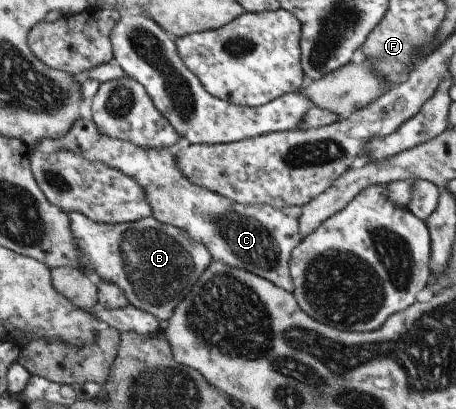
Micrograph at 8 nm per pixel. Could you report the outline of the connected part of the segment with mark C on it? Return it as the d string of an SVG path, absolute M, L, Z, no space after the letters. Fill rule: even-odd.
M80 118L64 138L59 140L45 139L35 150L47 154L69 151L84 156L87 160L108 164L108 167L120 170L127 176L135 178L143 187L146 199L152 206L152 216L158 221L186 230L194 239L203 243L211 251L214 260L267 279L270 283L291 293L294 281L290 276L290 255L302 238L298 229L298 216L301 212L301 206L273 208L266 204L238 203L188 179L177 166L175 155L172 155L169 148L149 150L129 141L109 138L99 130L93 119Z

